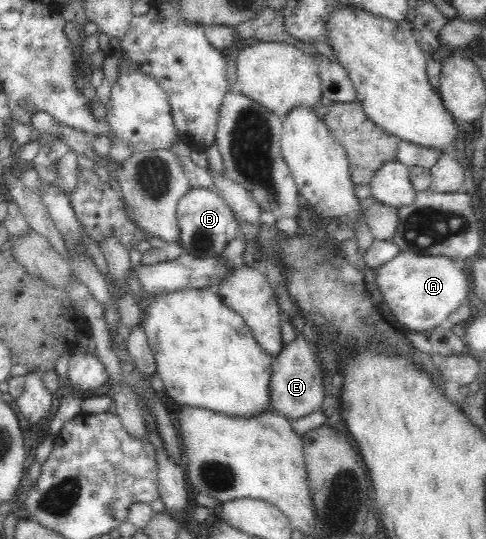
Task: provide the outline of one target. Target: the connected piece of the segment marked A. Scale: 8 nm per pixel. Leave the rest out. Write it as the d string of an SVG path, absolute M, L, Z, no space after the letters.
M399 252L396 258L386 262L384 266L378 267L376 272L377 284L384 300L395 314L398 322L408 328L409 331L422 332L424 330L424 332L428 332L428 330L438 328L440 324L448 323L450 314L464 305L468 294L470 294L468 276L464 274L462 268L456 268L454 262L446 256L416 256L416 254Z

